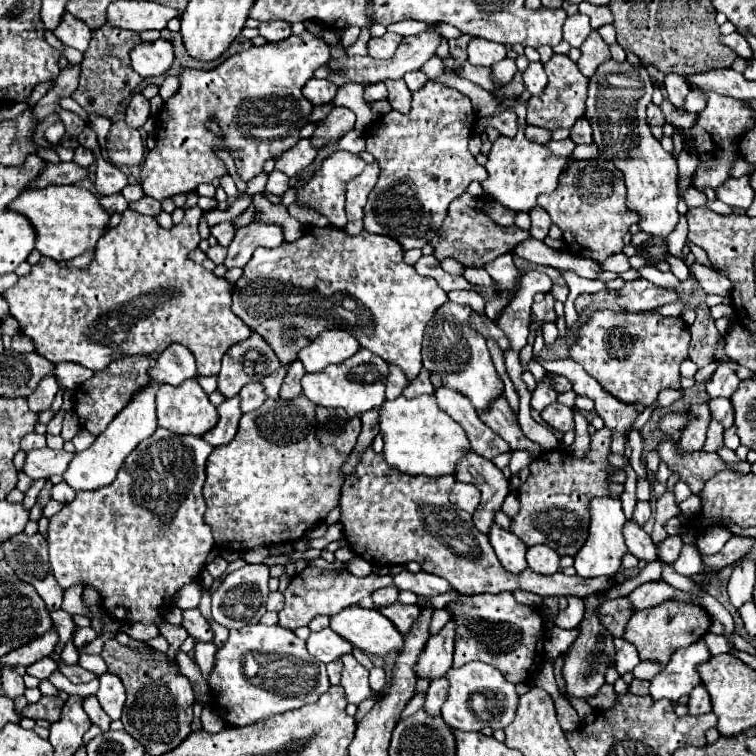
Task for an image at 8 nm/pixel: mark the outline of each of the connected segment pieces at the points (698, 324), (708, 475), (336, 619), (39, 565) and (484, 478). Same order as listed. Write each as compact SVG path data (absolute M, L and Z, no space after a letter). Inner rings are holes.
M701 302L695 312L697 312L697 318L689 328L691 330L689 358L701 368L715 360L715 346L727 336L727 332L719 332L715 328L715 320L709 314L707 302Z
M663 440L659 446L659 456L663 462L669 464L669 470L679 470L679 476L681 480L685 480L691 488L693 494L701 494L703 492L703 486L707 480L711 480L717 472L725 470L727 466L723 466L723 460L711 452L691 452L691 454L679 454L675 452L675 442L671 440Z
M349 606L331 616L329 626L365 654L387 656L403 648L403 634L379 610Z
M39 532L35 536L17 534L15 540L5 542L3 550L7 554L5 560L15 570L15 574L37 588L39 596L45 600L47 610L59 610L63 602L63 588L55 582L55 576L51 574L47 540Z
M473 450L467 452L467 458L463 458L463 462L459 462L455 478L459 482L469 482L479 488L481 504L473 512L473 522L475 528L487 536L489 528L495 524L495 514L501 510L503 500L509 494L507 478L495 464L475 454Z

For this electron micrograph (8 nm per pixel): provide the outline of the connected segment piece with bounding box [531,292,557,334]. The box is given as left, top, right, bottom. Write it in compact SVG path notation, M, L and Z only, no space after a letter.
M551 292L545 294L545 300L533 304L533 314L537 316L537 322L531 326L531 332L533 332L533 334L539 330L541 324L545 324L545 322L557 318L557 316L555 316L555 310L553 310L553 304L555 304L555 298L553 298Z

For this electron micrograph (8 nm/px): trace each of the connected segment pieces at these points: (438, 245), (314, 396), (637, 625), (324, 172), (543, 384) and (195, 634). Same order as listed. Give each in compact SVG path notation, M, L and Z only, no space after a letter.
M465 192L465 194L461 194L459 198L455 198L451 202L445 222L441 224L441 228L431 238L429 244L433 246L433 256L439 262L445 260L445 258L455 258L465 268L483 268L487 262L491 262L491 258L497 258L499 254L509 252L511 248L515 248L519 242L523 242L527 238L529 238L527 230L521 230L517 226L499 226L499 224L495 224L479 208L479 200Z
M361 348L355 356L347 358L341 364L335 366L327 366L321 372L313 372L313 374L305 374L301 384L303 384L303 394L307 398L311 398L311 402L315 402L317 406L325 406L325 408L343 408L347 412L349 418L359 416L367 410L379 408L385 402L385 378L389 374L389 364L375 356L373 352Z
M663 602L663 606L655 606L651 610L641 610L631 616L625 626L623 640L631 642L641 660L655 660L661 666L667 666L667 660L679 646L691 646L699 638L703 638L709 630L711 618L699 606L683 606L683 602Z
M335 152L333 156L329 156L321 170L309 180L309 184L301 190L297 190L297 204L305 204L315 208L319 214L323 214L331 226L345 226L347 218L345 218L345 194L343 194L343 186L347 180L359 176L365 168L365 162L361 160L361 156L351 154L351 152Z
M543 378L543 380L537 384L537 388L533 390L531 408L537 410L537 412L541 412L545 406L553 404L553 402L557 400L557 396L559 396L559 392L553 388L551 380L549 380L549 378Z
M195 608L195 610L183 610L183 622L181 622L181 626L189 632L191 638L195 638L199 642L213 642L213 638L215 638L209 622L203 618L199 608Z

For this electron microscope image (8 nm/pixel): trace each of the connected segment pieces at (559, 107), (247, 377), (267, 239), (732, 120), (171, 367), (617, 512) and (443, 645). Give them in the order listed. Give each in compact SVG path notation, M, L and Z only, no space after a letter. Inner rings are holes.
M555 54L547 64L545 72L549 76L549 84L541 94L535 94L529 98L527 106L527 124L541 126L547 130L557 128L571 128L579 118L583 118L585 110L585 98L587 98L587 78L579 72L577 64L569 56Z
M251 334L247 340L237 342L223 356L219 372L219 390L225 398L233 398L249 382L261 382L281 366L271 346L259 336Z
M251 222L237 230L235 240L227 248L225 266L227 268L235 268L235 266L243 268L251 260L257 246L277 248L283 244L283 240L285 240L285 236L283 236L283 228L279 224Z
M707 92L703 94L707 98L707 108L699 114L697 124L691 130L683 132L687 150L693 154L699 154L699 160L701 160L697 168L697 176L693 180L693 186L697 190L703 190L707 186L711 188L721 186L729 178L729 168L739 158L739 152L737 152L739 138L753 126L753 120L755 120L755 112L747 108L743 102L727 96L719 96L719 94L707 94Z
M171 344L159 354L155 366L149 370L149 376L159 384L179 386L183 380L197 376L197 364L185 346Z
M595 498L591 500L591 528L589 538L581 546L579 554L573 556L575 564L573 568L581 578L595 578L595 576L613 576L621 568L621 558L627 552L625 538L623 538L623 526L627 518L621 510L619 498Z
M449 620L435 636L429 638L415 666L417 676L431 680L443 676L453 664L453 644L455 644L455 620Z

